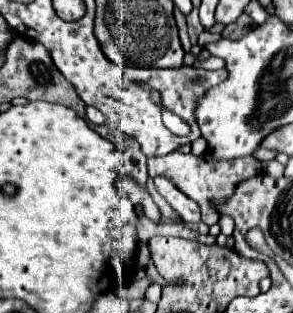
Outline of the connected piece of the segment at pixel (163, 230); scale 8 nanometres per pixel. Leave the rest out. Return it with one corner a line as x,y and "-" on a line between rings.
139,217
136,225
137,240
139,243
148,243
150,238
155,236
171,236
183,237
183,239
197,239
199,243
205,245
213,245
215,237
213,235
199,235
197,231
185,227
185,225
177,225
177,223
169,223
169,225
157,225
153,221
149,221
147,217

